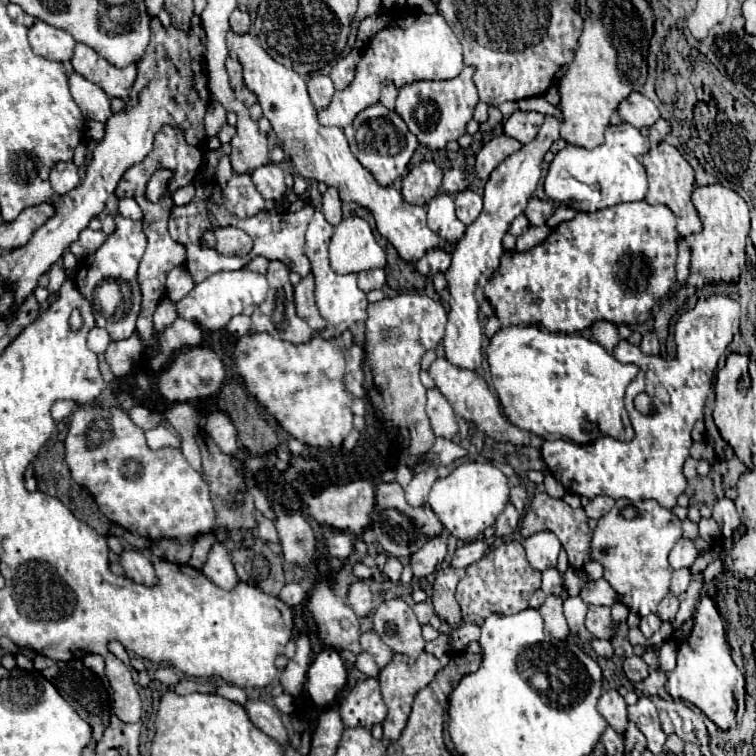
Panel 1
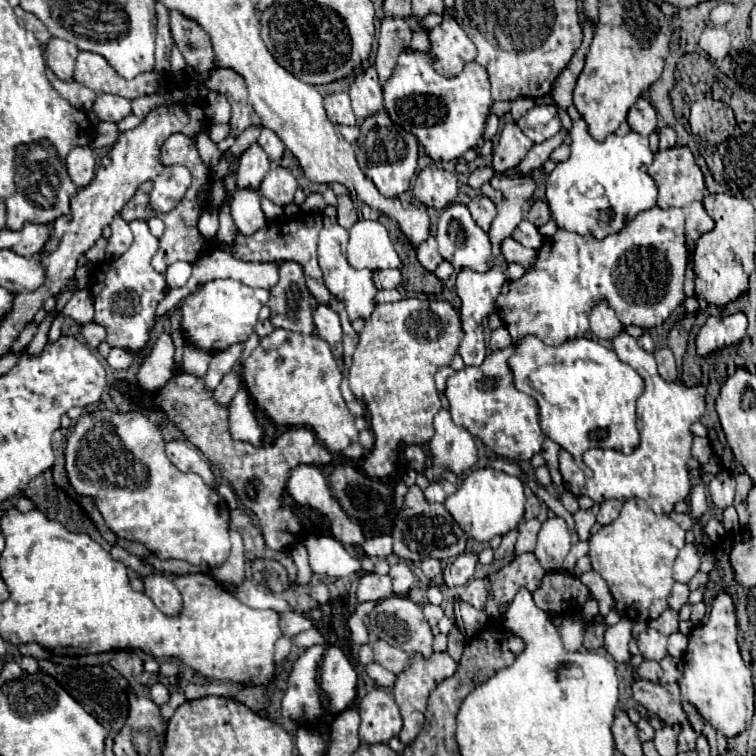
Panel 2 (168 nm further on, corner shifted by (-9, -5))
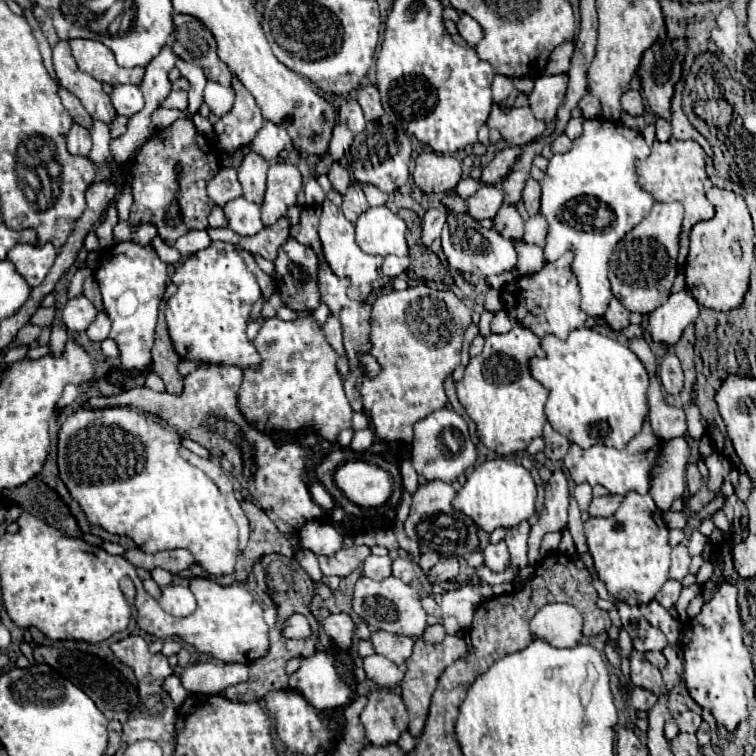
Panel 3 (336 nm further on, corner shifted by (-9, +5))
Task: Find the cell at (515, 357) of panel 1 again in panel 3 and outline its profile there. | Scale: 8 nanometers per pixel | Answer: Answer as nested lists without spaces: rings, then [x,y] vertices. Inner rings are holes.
[[[590,328],[572,330],[568,340],[560,340],[554,334],[546,334],[542,338],[542,350],[546,356],[530,358],[528,368],[530,374],[548,390],[546,418],[552,428],[580,448],[590,448],[598,442],[614,448],[624,448],[628,440],[640,432],[642,422],[648,416],[648,374],[638,356],[624,342],[612,340]]]

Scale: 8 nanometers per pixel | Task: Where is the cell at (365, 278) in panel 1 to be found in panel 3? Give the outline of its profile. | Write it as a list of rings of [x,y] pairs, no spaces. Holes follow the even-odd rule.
[[[386,256],[384,264],[382,264],[382,272],[388,278],[394,278],[398,274],[402,274],[408,268],[410,260],[408,258],[398,258],[398,256]]]

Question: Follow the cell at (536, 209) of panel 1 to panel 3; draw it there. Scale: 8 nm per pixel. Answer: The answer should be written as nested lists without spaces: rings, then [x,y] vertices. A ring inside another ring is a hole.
[[[534,178],[526,180],[526,188],[522,192],[522,200],[526,204],[526,210],[530,216],[540,212],[540,184]]]

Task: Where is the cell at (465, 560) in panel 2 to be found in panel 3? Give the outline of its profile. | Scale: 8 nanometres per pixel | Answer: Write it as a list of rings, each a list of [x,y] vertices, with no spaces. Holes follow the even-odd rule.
[[[450,556],[450,558],[440,560],[434,568],[430,568],[426,576],[432,584],[438,584],[438,582],[454,580],[458,576],[458,572],[460,572],[460,562],[458,562],[456,556]]]

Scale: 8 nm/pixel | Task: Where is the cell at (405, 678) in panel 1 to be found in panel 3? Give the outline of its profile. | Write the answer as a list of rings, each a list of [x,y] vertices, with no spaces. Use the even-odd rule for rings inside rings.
[[[446,636],[440,644],[432,646],[432,644],[426,644],[424,640],[416,640],[414,642],[414,652],[412,656],[406,660],[406,666],[404,666],[404,680],[400,682],[400,690],[402,690],[402,700],[408,708],[408,714],[410,714],[410,724],[408,724],[408,732],[418,738],[422,728],[424,728],[424,722],[426,722],[426,716],[428,716],[428,706],[430,706],[430,696],[436,688],[436,682],[438,682],[438,676],[444,672],[446,666],[450,666],[452,662],[456,662],[458,658],[462,658],[466,654],[464,650],[464,640],[458,638],[458,636]]]

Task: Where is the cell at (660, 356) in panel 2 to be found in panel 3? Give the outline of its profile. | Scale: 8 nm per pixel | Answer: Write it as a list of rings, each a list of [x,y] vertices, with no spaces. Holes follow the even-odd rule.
[[[668,350],[658,366],[658,374],[662,380],[662,386],[668,394],[678,394],[682,390],[682,382],[684,382],[684,374],[682,374],[682,366],[678,356],[674,354],[674,350]]]

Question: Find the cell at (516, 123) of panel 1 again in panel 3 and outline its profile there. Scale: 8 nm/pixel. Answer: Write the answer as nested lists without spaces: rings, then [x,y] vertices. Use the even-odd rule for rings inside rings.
[[[542,76],[536,80],[534,90],[530,92],[530,110],[536,120],[552,122],[556,118],[556,110],[560,108],[560,102],[564,102],[568,76]]]

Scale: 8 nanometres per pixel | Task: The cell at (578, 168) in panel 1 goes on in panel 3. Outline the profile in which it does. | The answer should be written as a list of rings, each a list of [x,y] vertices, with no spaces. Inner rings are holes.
[[[586,118],[584,132],[576,140],[572,140],[572,148],[564,154],[554,154],[546,176],[542,178],[542,208],[540,212],[548,218],[550,230],[546,236],[544,256],[548,262],[554,260],[554,252],[566,252],[570,248],[576,250],[576,258],[572,270],[580,284],[582,294],[582,310],[592,318],[602,318],[608,310],[608,302],[614,298],[608,282],[608,258],[614,246],[624,238],[628,230],[632,230],[642,218],[650,212],[654,198],[648,190],[644,190],[638,182],[636,161],[645,159],[650,154],[638,130],[630,130],[620,122],[604,120],[604,118]],[[580,198],[598,198],[612,212],[610,224],[604,228],[582,226],[572,222],[574,214],[568,210],[568,204],[576,204]]]

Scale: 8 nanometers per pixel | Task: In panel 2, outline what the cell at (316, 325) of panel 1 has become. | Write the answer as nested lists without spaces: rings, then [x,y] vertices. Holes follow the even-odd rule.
[[[320,304],[314,310],[314,324],[316,334],[328,342],[334,358],[342,358],[342,328],[338,314],[330,306]]]

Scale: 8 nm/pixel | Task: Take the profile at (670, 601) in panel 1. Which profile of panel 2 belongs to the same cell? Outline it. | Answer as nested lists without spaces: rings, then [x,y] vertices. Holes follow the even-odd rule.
[[[664,610],[656,620],[650,620],[650,628],[658,630],[664,636],[670,636],[672,632],[678,632],[678,612]]]

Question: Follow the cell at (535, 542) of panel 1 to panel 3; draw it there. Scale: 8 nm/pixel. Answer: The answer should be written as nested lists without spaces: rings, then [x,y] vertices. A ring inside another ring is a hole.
[[[562,470],[554,472],[548,488],[544,510],[538,516],[538,522],[532,526],[528,540],[528,565],[536,567],[540,563],[540,542],[548,532],[562,532],[568,526],[568,480]]]

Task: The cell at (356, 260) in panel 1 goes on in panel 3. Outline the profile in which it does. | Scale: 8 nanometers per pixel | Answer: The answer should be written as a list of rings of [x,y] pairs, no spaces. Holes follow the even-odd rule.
[[[386,206],[368,208],[356,222],[356,244],[366,254],[408,256],[406,224]]]

